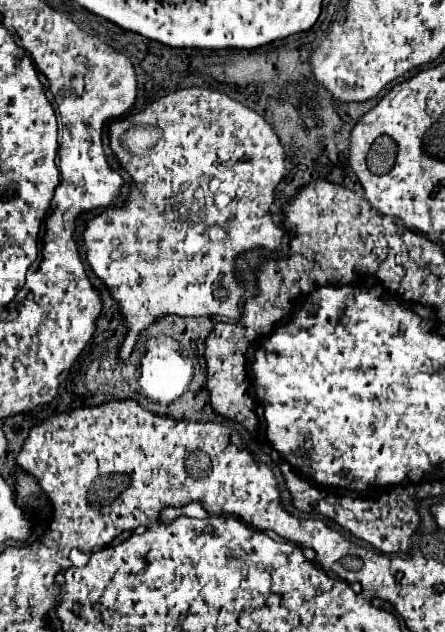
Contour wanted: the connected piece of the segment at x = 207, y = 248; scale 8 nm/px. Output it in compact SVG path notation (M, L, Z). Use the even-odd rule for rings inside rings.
M192 87L192 89L180 89L180 91L170 92L166 97L154 101L142 113L126 115L113 120L108 129L112 151L116 153L116 157L120 159L122 167L130 173L133 181L130 195L126 199L126 201L132 201L132 203L128 207L118 209L118 211L106 211L106 213L100 213L98 217L90 219L88 221L88 227L86 227L84 235L82 235L82 239L86 243L86 259L88 259L88 263L92 265L94 273L112 289L112 297L120 303L120 309L124 313L124 319L126 319L126 325L128 325L128 337L122 343L122 347L120 347L120 357L126 359L132 353L134 345L136 345L138 333L142 329L146 329L154 319L158 319L162 315L182 315L182 317L196 317L196 315L208 315L208 317L212 317L212 315L220 315L220 317L228 317L228 319L238 319L240 317L238 303L240 303L240 297L242 297L242 289L240 289L240 281L234 275L234 259L240 253L250 251L250 249L256 249L256 247L278 249L280 239L282 239L282 233L284 233L274 223L274 219L270 215L270 205L274 201L274 187L284 177L284 147L280 145L280 139L272 131L270 123L264 117L260 117L256 111L244 107L242 103L230 99L228 95L224 95L220 91L210 91L210 89L202 89L202 87ZM134 129L140 129L140 137L142 135L148 135L148 131L152 131L152 139L156 139L152 143L152 149L136 151L136 149L132 149L132 145L126 145L124 143L126 133L130 133ZM190 231L194 231L194 237L188 237ZM112 251L124 251L126 255L116 261L116 259L112 259ZM222 281L224 281L224 293L222 293L224 297L218 293Z

